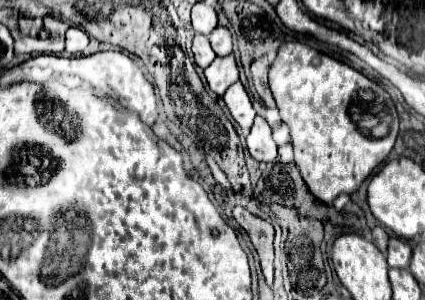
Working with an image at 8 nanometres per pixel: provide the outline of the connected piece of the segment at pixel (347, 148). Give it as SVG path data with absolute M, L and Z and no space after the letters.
M281 44L269 68L269 88L281 120L291 128L295 164L311 194L325 204L331 204L339 194L357 192L395 144L399 118L391 96L355 68L307 44Z

